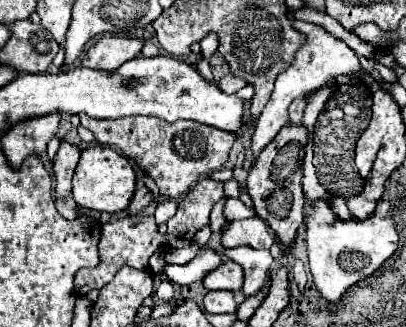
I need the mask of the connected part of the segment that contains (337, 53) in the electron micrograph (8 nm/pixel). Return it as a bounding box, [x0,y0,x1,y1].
[251,21,361,157]

